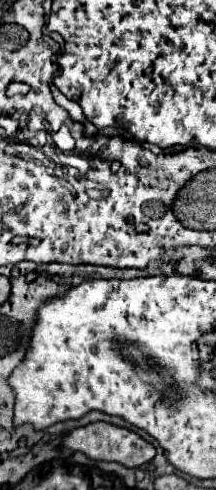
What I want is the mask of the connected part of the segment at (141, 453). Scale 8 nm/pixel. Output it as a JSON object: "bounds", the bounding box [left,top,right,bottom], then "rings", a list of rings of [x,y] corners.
{"bounds":[63,421,155,467],"rings":[[[97,421],[97,423],[89,423],[85,427],[73,429],[67,439],[63,441],[63,445],[71,451],[81,451],[91,459],[99,459],[99,461],[117,461],[125,467],[139,467],[149,463],[155,457],[155,447],[151,443],[147,443],[141,435],[137,435],[131,429],[125,427],[117,427],[105,421]]]}

